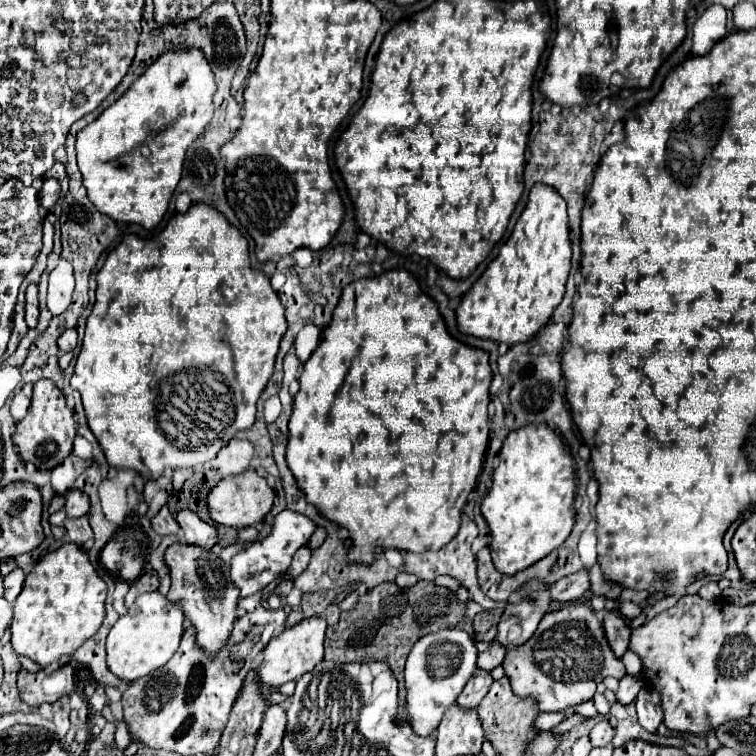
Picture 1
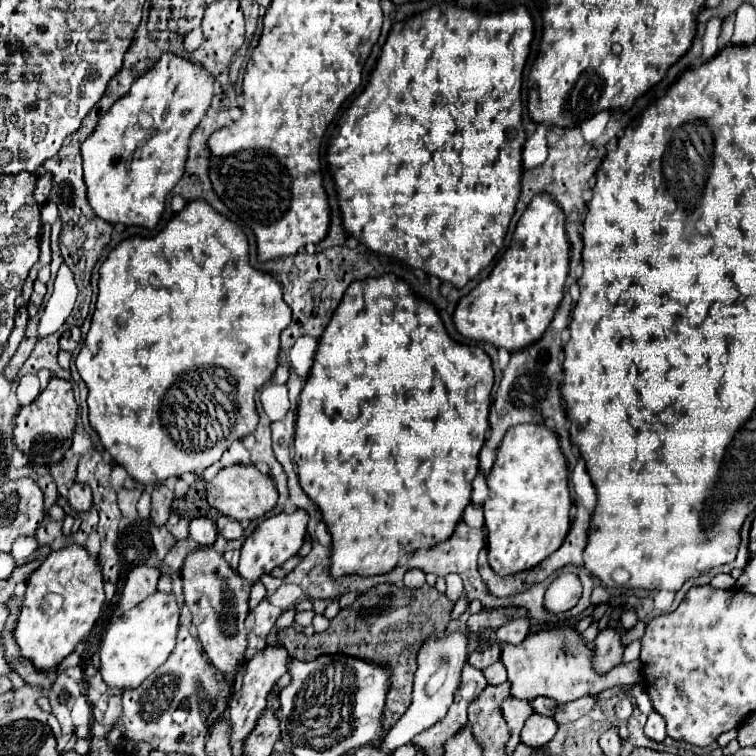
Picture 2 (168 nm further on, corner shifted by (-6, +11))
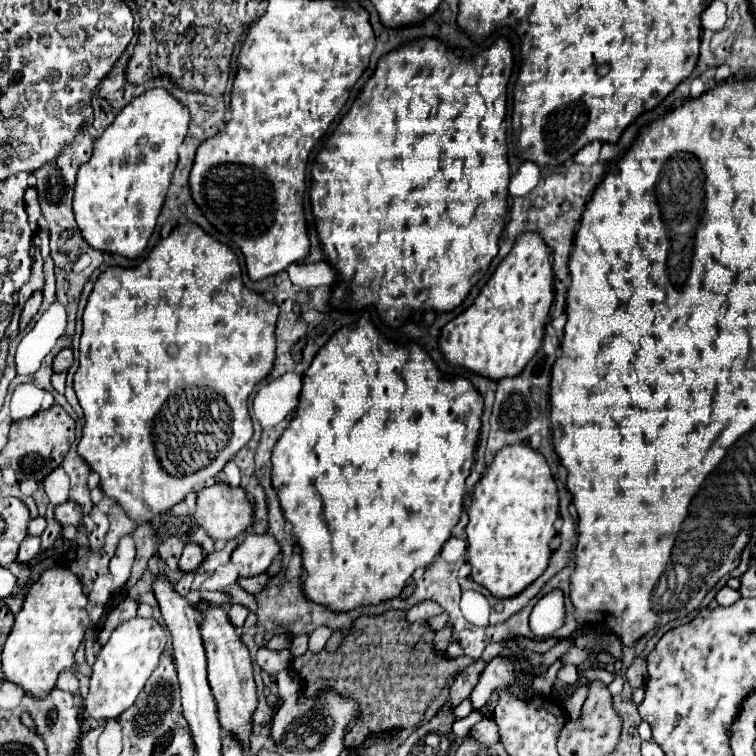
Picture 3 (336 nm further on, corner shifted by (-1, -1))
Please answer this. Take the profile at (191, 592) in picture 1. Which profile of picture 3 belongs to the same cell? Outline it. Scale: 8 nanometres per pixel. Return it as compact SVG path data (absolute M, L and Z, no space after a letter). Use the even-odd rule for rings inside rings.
M207 608L201 612L203 624L201 624L201 636L207 652L207 674L209 674L209 686L217 702L217 714L221 722L221 730L231 734L241 746L243 752L249 752L249 736L253 728L253 714L257 710L257 694L255 694L255 682L253 682L253 666L247 648L237 636L237 630L231 628L231 622L227 620L227 608Z

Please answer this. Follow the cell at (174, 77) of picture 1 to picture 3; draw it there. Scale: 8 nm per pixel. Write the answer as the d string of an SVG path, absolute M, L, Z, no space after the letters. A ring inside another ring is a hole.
M153 88L127 104L123 112L119 112L119 116L113 120L113 124L103 132L103 136L95 142L91 160L79 168L73 194L75 220L83 240L91 248L109 254L121 254L125 258L141 256L157 224L157 216L169 190L171 172L177 164L177 148L187 134L189 118L191 116L187 108L183 108L167 90Z

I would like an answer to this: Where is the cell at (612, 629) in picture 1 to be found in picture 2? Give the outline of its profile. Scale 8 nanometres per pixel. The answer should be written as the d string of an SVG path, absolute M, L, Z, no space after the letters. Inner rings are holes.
M606 626L604 630L600 630L600 634L594 640L594 648L596 648L596 660L594 660L596 672L608 672L608 668L614 668L616 664L622 662L624 644L616 628Z

